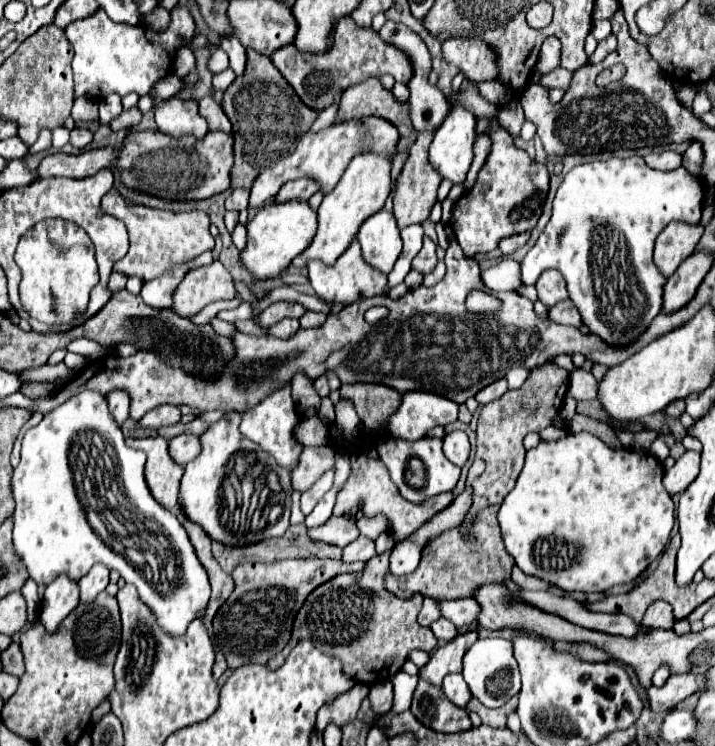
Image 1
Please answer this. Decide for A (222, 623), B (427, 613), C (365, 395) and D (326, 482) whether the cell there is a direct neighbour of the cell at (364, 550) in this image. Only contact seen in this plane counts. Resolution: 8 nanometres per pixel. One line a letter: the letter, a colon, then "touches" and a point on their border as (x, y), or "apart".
A: touches (353, 561)
B: apart
C: apart
D: apart

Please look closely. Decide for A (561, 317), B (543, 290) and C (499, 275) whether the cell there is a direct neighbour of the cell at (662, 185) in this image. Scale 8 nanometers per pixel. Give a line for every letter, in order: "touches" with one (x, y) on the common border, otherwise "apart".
A: touches (578, 310)
B: touches (562, 277)
C: touches (519, 274)

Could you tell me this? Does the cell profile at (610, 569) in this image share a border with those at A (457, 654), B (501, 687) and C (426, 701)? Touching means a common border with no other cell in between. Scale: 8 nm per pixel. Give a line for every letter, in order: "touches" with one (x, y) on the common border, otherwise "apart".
A: apart
B: apart
C: apart

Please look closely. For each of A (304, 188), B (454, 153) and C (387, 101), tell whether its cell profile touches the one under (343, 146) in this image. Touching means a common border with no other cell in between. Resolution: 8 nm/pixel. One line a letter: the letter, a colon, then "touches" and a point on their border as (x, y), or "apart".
A: touches (297, 179)
B: apart
C: touches (376, 117)

